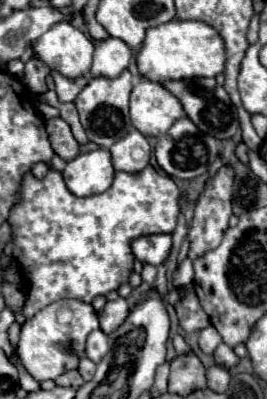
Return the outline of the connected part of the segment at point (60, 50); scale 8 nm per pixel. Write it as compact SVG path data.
M69 21L55 23L33 47L41 61L55 61L55 69L67 77L77 79L91 69L93 43L75 29Z

